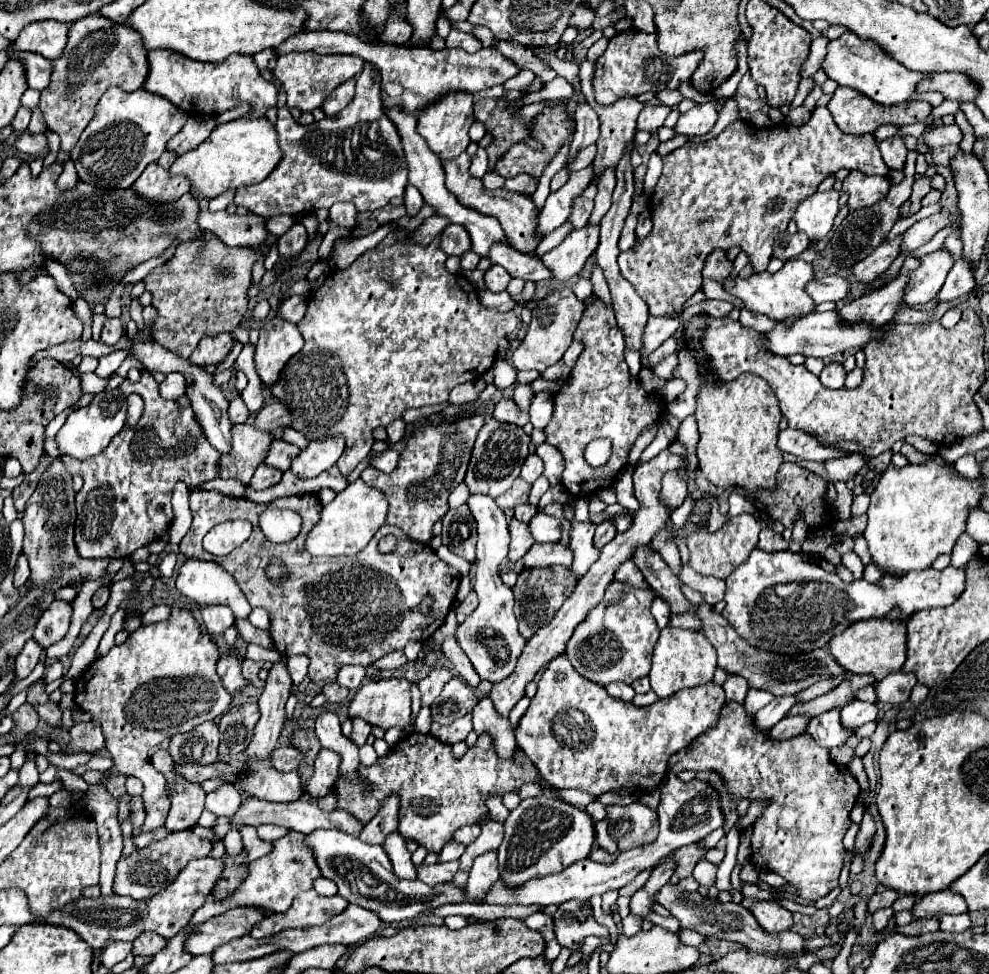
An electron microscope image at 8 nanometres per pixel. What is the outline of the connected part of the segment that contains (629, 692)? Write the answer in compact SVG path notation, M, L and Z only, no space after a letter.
M610 683L610 685L606 685L606 691L608 691L612 697L622 699L622 701L632 701L632 697L636 695L634 689L632 689L630 685L626 685L626 683Z

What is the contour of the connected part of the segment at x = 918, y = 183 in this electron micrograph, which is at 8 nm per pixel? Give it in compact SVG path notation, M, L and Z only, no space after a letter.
M924 175L924 177L920 177L920 179L914 181L912 194L910 196L910 201L912 201L911 212L905 215L900 215L900 218L909 217L921 209L922 197L924 197L926 193L930 193L930 187L932 187L932 177L926 177L926 175Z

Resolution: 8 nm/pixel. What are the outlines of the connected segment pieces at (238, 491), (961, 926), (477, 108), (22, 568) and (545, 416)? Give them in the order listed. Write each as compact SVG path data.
M212 479L212 483L200 483L200 487L196 489L204 489L204 491L218 491L230 497L242 497L244 493L244 485L236 479Z
M960 913L960 915L944 915L940 919L942 931L964 931L970 929L970 913Z
M480 99L474 105L474 117L482 123L486 123L488 133L492 133L494 141L490 147L486 147L488 157L490 157L490 169L494 161L504 155L512 143L516 141L528 141L530 147L536 149L536 141L530 139L528 135L528 125L530 121L514 121L512 111L508 111L508 101L500 99Z
M20 553L18 559L16 559L16 567L14 567L14 585L16 585L16 589L20 589L28 581L28 577L30 577L28 559L26 559L24 553Z
M540 391L534 395L530 405L530 423L536 429L544 429L554 413L554 395L550 391Z

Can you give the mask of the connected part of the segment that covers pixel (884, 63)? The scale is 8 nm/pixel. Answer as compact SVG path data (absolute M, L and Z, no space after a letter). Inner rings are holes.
M852 33L850 37L838 37L830 41L822 69L836 83L852 87L882 105L898 105L910 101L910 97L916 93L918 83L930 75L920 71L908 71L902 63L896 63L896 59L892 59L892 55L888 55L882 47L876 47L876 43L868 39L860 39L858 35Z

